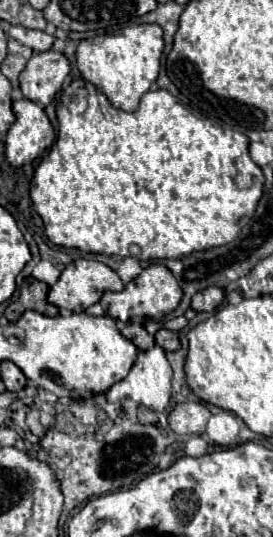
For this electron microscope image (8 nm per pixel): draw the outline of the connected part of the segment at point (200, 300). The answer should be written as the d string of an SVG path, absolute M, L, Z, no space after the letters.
M211 286L211 288L193 296L191 308L195 312L215 312L223 304L223 300L225 300L225 292L217 286Z

